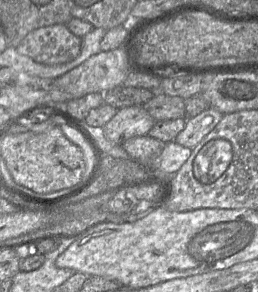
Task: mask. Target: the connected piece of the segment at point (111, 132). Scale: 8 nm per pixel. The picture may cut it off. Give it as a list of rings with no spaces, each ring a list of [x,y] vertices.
[[[133,105],[117,109],[103,129],[107,139],[122,145],[131,137],[147,135],[154,123],[155,120],[143,106]]]

